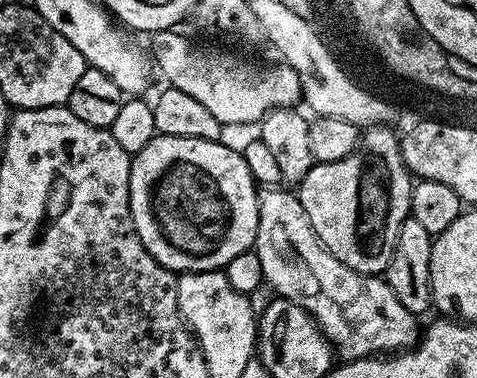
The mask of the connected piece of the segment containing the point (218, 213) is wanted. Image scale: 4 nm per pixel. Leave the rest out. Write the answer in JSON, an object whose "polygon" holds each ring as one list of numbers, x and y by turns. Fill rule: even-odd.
{"polygon":[[157,134,132,158,128,185,132,223,146,252,167,270,180,274,223,270,234,256,242,256,242,252,255,247,260,219,258,184,252,179,243,153,224,145,223,141]]}

